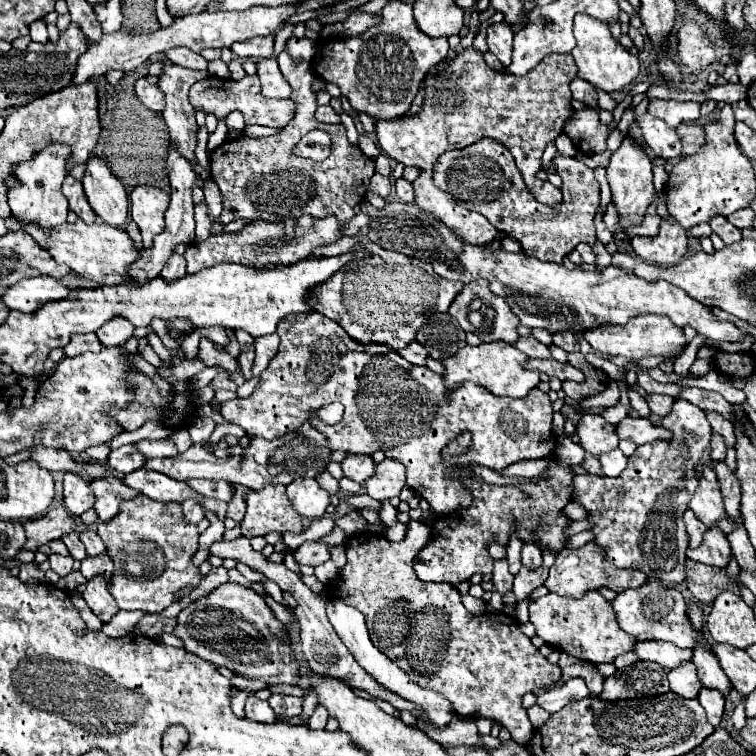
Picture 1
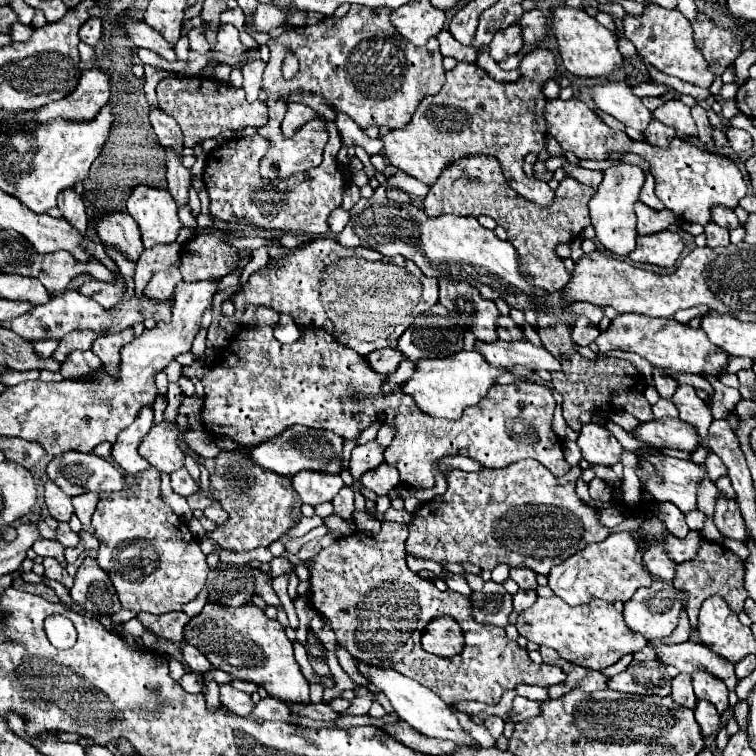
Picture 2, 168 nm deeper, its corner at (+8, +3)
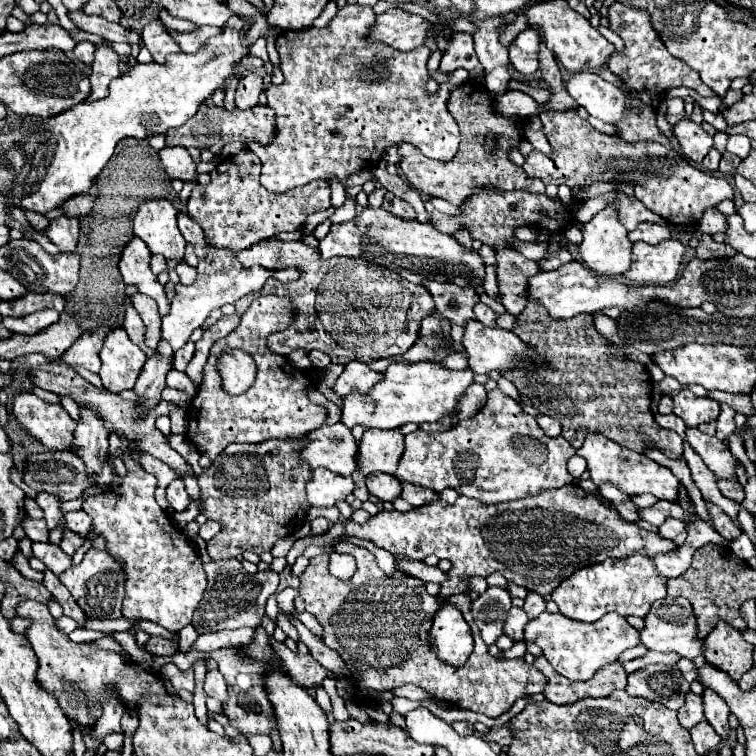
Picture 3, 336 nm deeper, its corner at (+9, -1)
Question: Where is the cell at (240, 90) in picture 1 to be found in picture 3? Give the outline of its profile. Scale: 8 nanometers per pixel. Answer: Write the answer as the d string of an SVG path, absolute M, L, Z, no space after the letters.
M201 106L197 110L197 116L189 118L181 128L177 130L169 130L165 136L165 144L167 146L183 146L187 148L187 152L191 154L193 162L199 164L201 158L201 150L211 150L213 154L221 154L221 150L237 140L237 142L259 142L259 144L269 144L269 140L273 140L277 128L275 128L275 112L269 106L253 106L249 110L239 110L235 108L233 112L227 112L225 108L209 108L209 106Z

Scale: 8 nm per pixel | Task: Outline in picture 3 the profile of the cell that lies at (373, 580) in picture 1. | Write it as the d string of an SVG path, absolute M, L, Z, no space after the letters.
M339 542L337 552L355 556L357 572L353 578L343 582L331 576L329 556L321 554L311 558L307 570L299 576L299 594L305 600L305 610L323 626L321 642L343 658L347 670L357 680L355 688L365 696L365 702L371 700L369 692L391 692L397 686L415 684L457 708L499 718L511 710L515 700L543 692L545 676L541 676L533 664L527 664L523 658L497 660L489 656L479 628L469 612L471 598L467 594L453 596L451 604L463 612L465 620L469 620L475 648L461 668L453 668L435 656L431 642L427 640L439 602L435 596L425 592L425 584L401 572L385 574L367 548Z

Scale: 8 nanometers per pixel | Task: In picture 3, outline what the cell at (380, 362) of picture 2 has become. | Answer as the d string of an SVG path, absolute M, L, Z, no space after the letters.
M353 360L345 366L345 372L335 380L333 392L337 396L347 396L353 388L367 392L379 378L381 378L381 372L373 372L373 370L369 370L369 366L365 362Z

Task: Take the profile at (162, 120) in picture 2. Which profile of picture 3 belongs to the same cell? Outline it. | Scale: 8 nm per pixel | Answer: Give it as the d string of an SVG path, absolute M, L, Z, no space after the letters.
M181 146L165 148L159 152L159 158L161 158L161 164L171 180L177 178L183 182L197 182L195 162L191 160L191 156L185 148L181 148Z

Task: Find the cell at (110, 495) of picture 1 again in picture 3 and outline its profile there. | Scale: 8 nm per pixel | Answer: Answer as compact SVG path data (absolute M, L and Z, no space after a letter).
M85 510L67 512L67 514L65 514L65 520L67 520L67 528L73 530L75 534L83 536L83 538L87 538L89 532L93 530L93 528L91 528L91 520L89 520L89 516L87 516Z

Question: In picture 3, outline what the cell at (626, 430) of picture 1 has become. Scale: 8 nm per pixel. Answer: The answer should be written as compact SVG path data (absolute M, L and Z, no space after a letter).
M687 428L687 440L717 478L723 478L723 480L737 478L735 468L739 460L731 454L725 442L721 442L717 436L707 436L697 428Z

